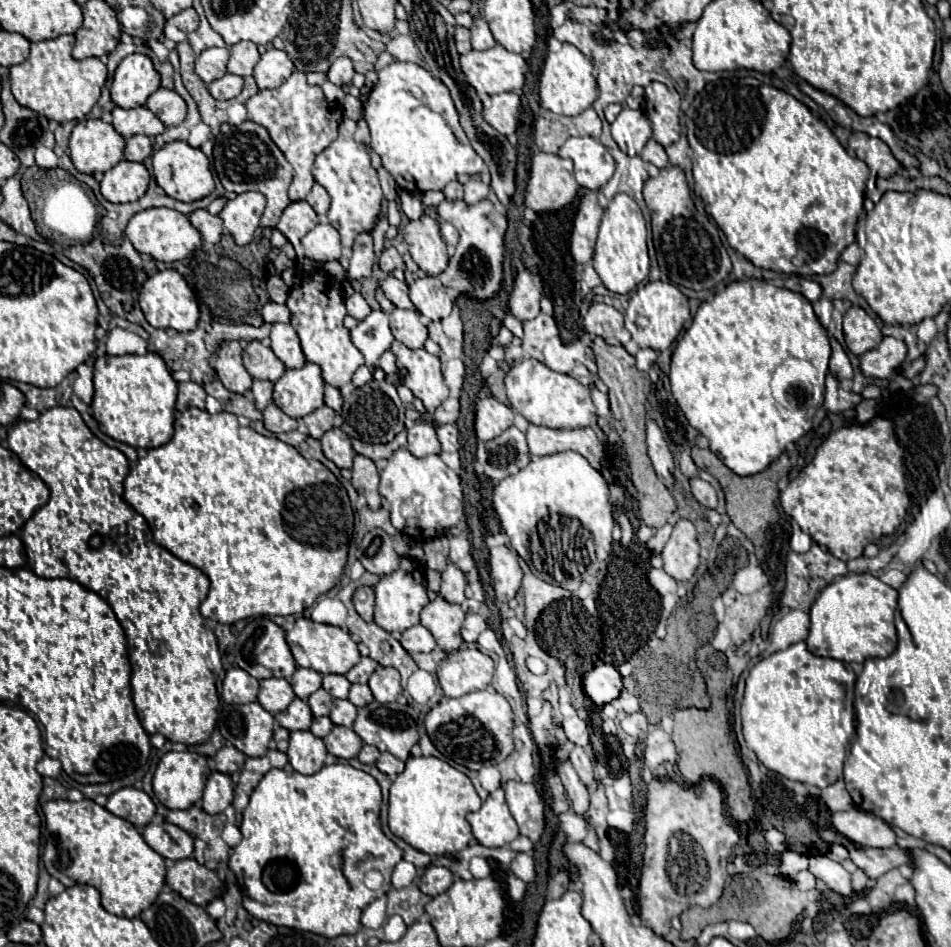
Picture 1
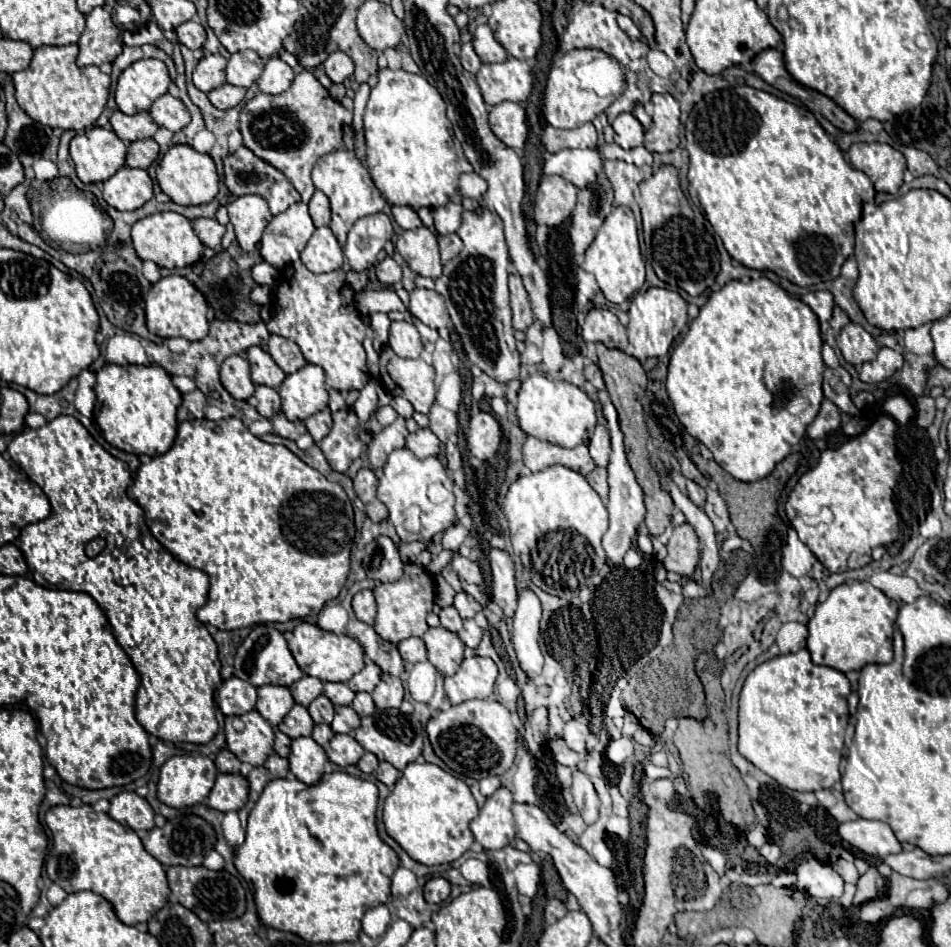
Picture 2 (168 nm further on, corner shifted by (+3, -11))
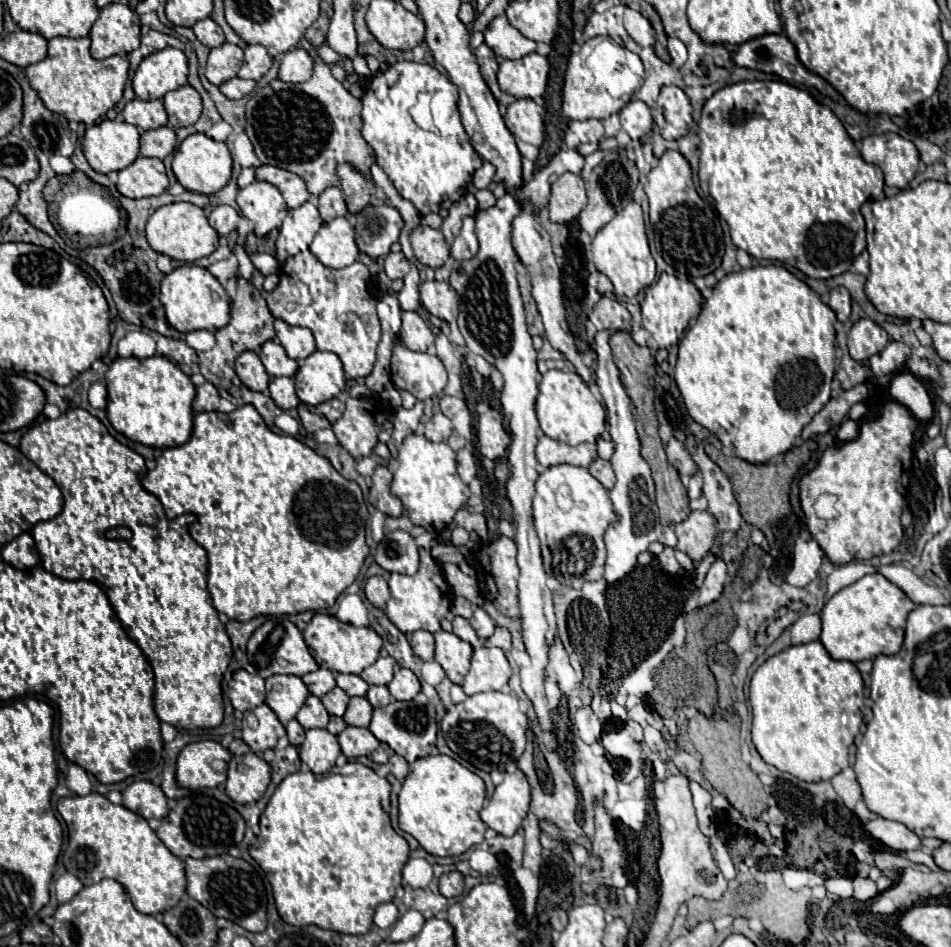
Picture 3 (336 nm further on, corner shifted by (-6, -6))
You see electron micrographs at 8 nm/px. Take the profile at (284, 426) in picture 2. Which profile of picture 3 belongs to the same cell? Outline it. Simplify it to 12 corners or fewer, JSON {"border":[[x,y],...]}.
{"border":[[298,406],[306,432],[332,426],[324,416]]}

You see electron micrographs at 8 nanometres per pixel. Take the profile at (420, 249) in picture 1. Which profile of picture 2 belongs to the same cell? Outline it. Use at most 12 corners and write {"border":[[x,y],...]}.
{"border":[[403,231],[395,249],[417,275],[441,275],[437,235]]}

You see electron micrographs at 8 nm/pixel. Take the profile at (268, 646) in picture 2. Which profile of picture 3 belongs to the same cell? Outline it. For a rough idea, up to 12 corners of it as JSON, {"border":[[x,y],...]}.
{"border":[[268,618],[248,640],[256,674],[304,676],[320,666],[288,618]]}

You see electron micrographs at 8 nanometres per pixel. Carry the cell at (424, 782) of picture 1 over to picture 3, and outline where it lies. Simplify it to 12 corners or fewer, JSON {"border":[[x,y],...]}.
{"border":[[450,756],[412,762],[400,828],[434,856],[484,840],[484,780]]}

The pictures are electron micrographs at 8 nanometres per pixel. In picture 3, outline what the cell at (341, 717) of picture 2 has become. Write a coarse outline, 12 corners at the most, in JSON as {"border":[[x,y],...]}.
{"border":[[350,698],[344,720],[350,726],[368,726],[372,706],[366,698]]}

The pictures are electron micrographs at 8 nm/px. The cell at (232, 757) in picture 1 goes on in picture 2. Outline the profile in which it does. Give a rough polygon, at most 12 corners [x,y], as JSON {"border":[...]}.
{"border":[[231,751],[215,757],[217,773],[239,773],[241,761]]}

